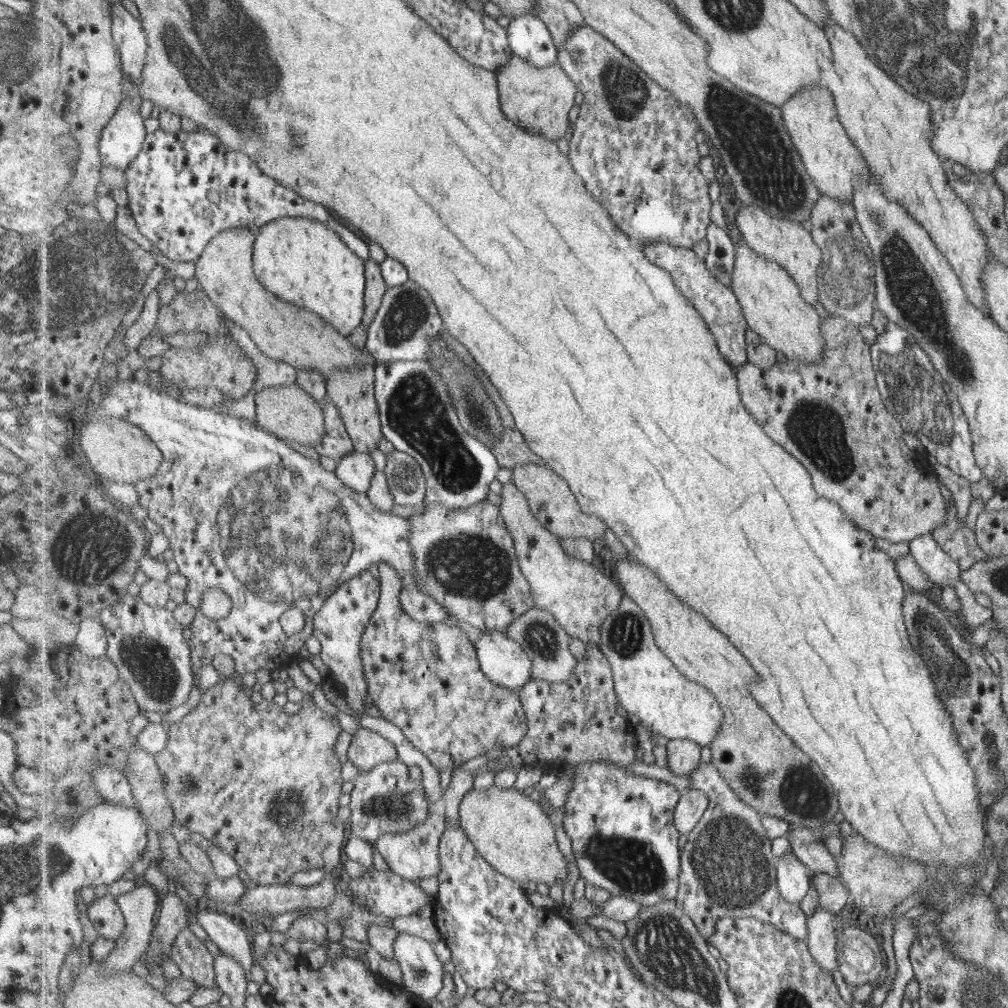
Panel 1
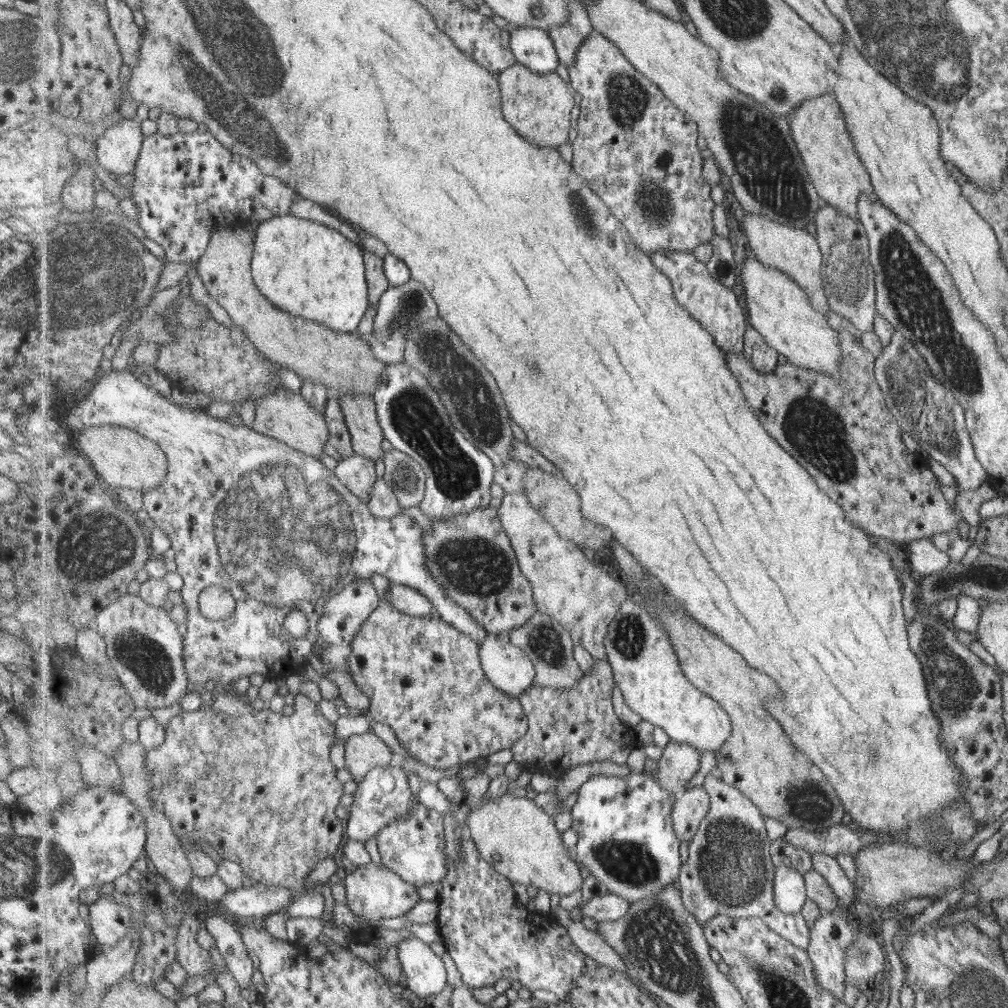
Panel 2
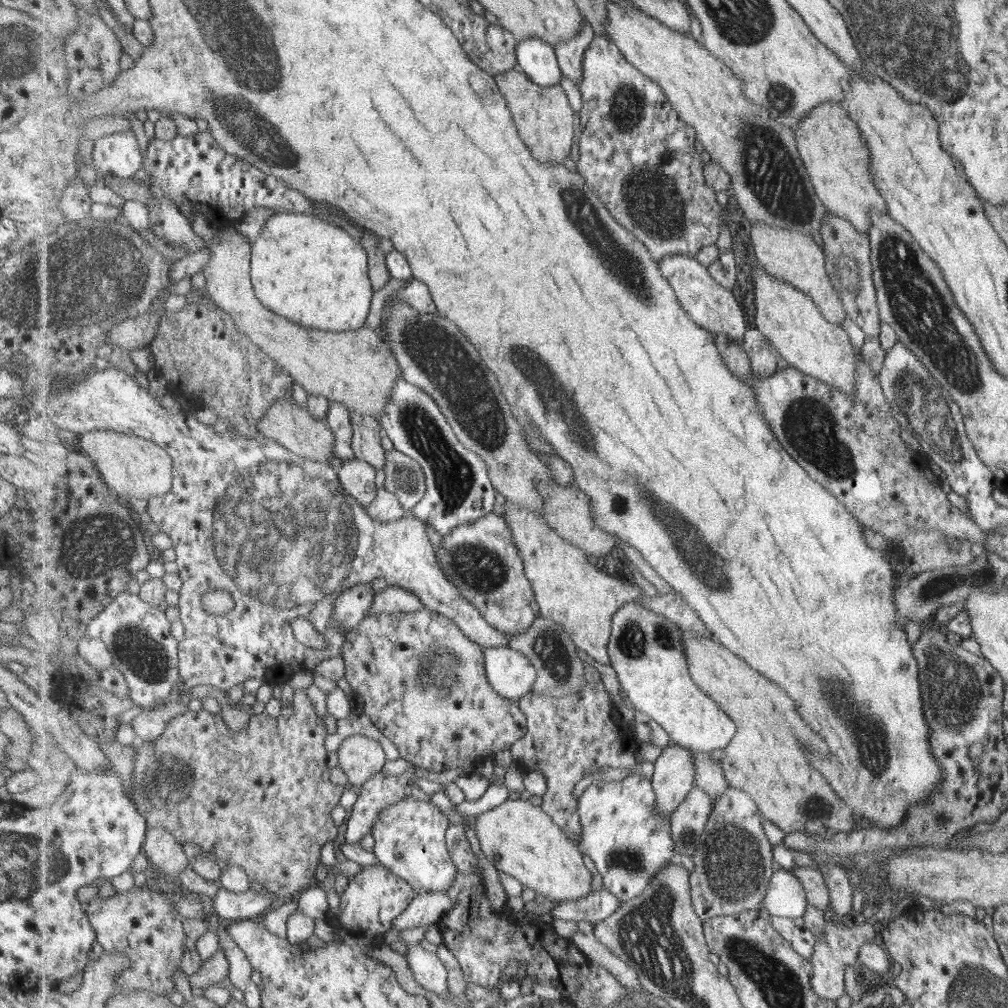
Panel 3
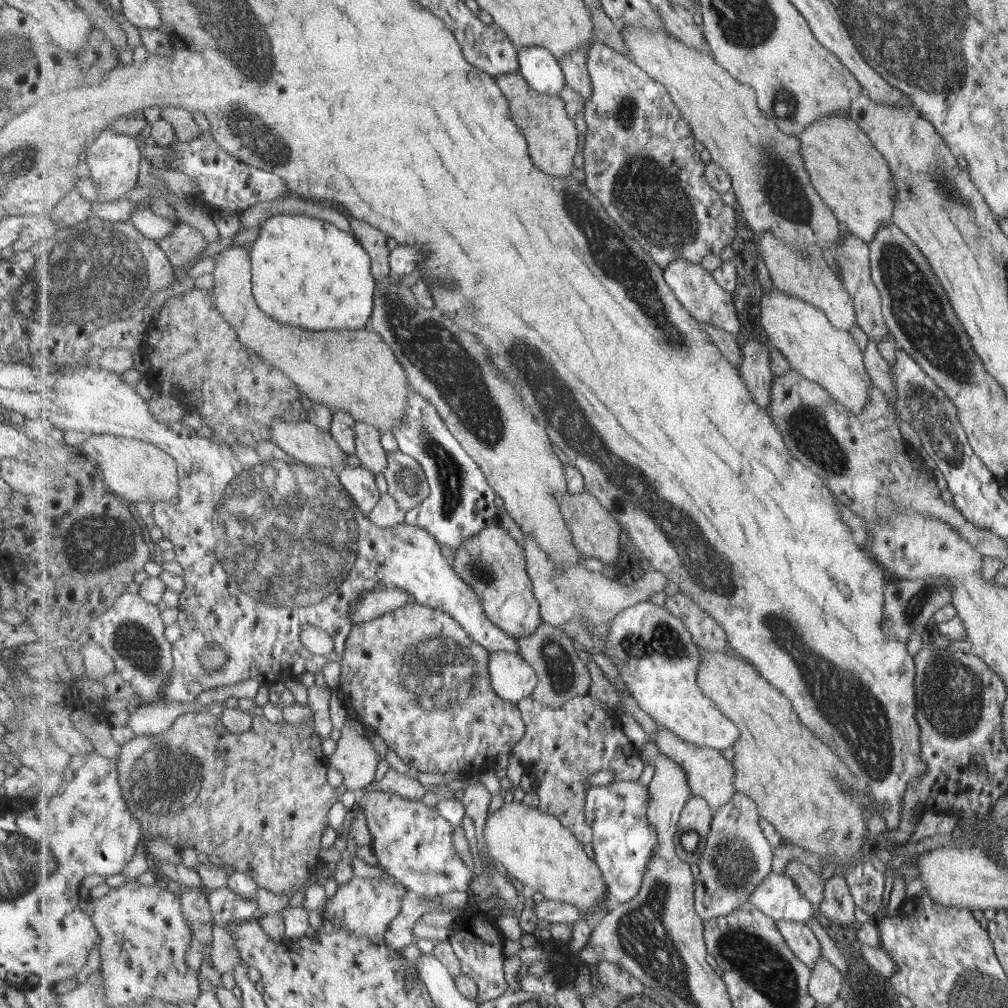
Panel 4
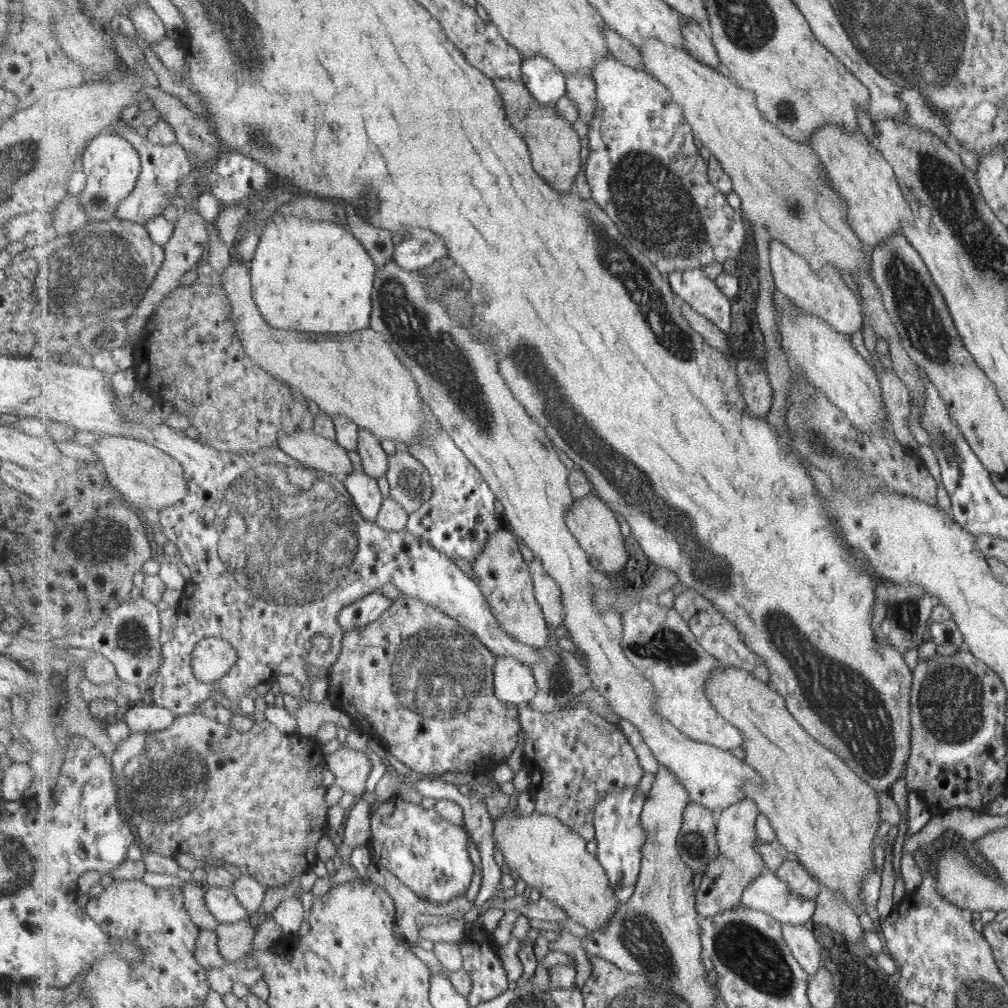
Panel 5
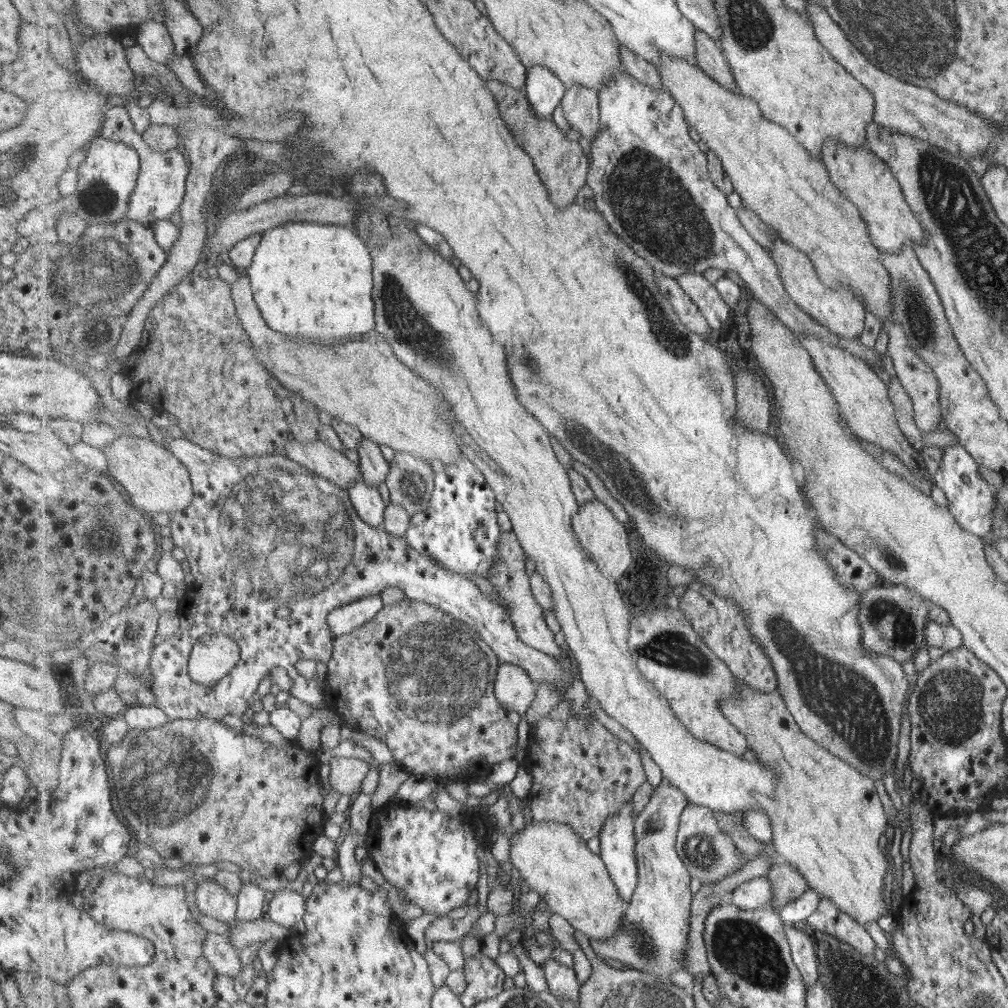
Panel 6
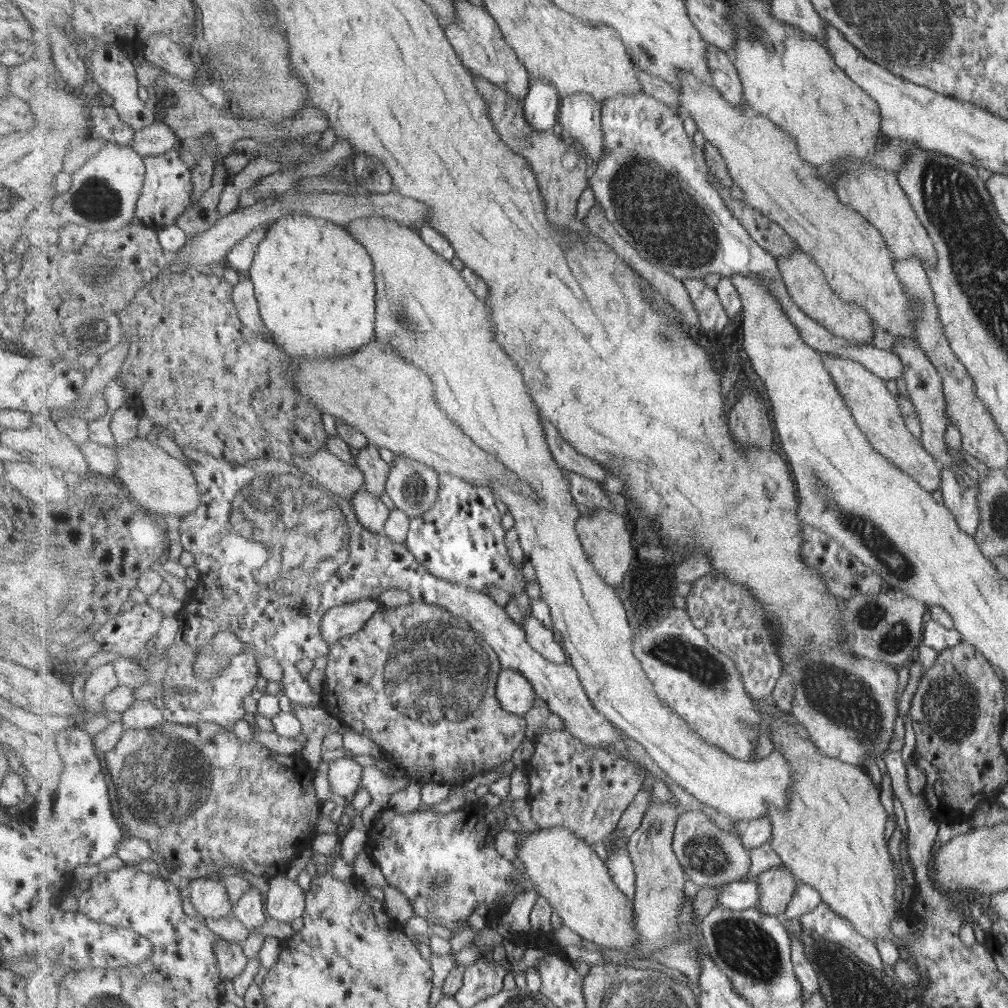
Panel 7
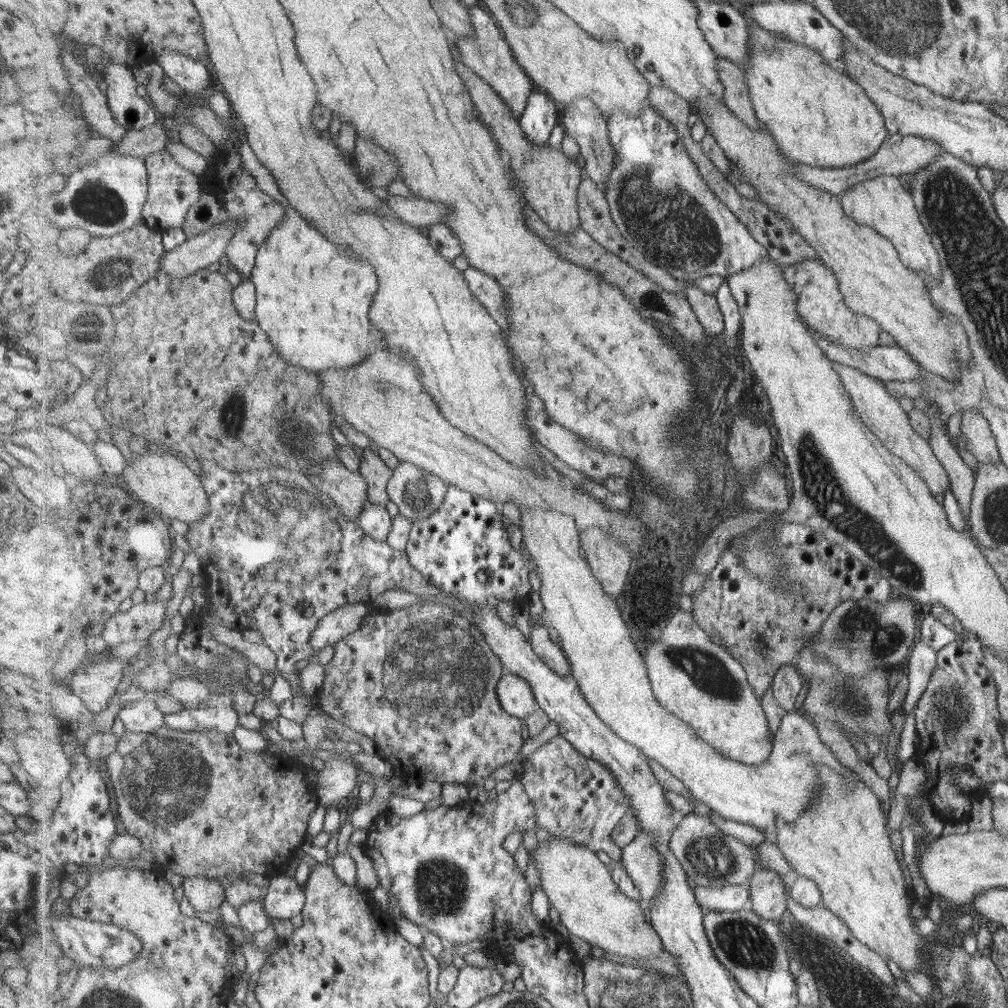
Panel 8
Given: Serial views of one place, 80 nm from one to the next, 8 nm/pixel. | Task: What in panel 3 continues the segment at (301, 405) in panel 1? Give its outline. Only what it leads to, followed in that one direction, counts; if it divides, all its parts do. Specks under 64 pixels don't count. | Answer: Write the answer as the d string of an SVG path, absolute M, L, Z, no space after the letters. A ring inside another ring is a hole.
M292 397L279 400L279 404L273 404L267 410L267 416L260 420L259 433L277 441L282 447L292 453L297 453L309 460L327 462L331 456L335 456L335 438L328 423L315 419L303 406L297 404Z

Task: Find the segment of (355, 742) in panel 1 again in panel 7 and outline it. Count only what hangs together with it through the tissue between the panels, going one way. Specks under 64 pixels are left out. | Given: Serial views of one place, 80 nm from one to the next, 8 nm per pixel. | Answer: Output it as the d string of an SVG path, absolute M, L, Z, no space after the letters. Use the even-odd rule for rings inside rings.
M339 757L329 762L328 782L334 794L351 800L362 787L363 766L349 757Z

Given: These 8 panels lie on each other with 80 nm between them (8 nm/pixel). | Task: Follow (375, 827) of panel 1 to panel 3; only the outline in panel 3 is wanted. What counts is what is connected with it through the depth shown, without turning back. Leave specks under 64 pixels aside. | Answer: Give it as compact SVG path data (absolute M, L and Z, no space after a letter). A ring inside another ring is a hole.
M379 771L362 785L348 819L345 840L361 844L364 836L372 833L374 824L385 808L408 797L408 788L400 778Z

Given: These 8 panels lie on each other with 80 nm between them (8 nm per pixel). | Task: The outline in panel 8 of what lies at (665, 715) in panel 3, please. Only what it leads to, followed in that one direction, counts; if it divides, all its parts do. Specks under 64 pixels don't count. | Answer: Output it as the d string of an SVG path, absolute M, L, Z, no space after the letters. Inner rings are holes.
M685 610L676 611L669 619L657 642L651 642L644 651L644 661L654 687L655 696L673 716L682 718L698 735L733 760L756 765L764 763L772 753L773 740L769 741L769 724L760 698L750 685L746 669L729 651L711 641L694 615Z

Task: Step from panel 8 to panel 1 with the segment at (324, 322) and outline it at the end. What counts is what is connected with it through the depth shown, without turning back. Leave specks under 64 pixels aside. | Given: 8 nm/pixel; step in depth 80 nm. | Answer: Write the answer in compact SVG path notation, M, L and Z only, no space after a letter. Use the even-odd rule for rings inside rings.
M285 217L256 230L254 267L263 286L310 311L349 335L366 315L366 261L335 229L312 217Z

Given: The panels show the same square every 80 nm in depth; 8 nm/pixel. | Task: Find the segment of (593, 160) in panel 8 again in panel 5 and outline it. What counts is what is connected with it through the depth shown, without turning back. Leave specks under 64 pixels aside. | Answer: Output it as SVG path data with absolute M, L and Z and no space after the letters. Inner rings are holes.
M577 71L566 78L568 86L567 97L577 103L579 119L591 126L597 110L596 82L587 73Z

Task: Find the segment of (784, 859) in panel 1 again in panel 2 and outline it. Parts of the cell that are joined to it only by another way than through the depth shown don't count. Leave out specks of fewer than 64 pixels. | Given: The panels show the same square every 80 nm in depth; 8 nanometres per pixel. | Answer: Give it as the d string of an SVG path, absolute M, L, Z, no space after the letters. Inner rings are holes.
M780 866L776 870L774 901L778 910L785 914L799 914L808 899L804 874L795 868Z

